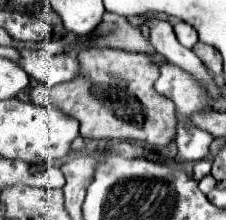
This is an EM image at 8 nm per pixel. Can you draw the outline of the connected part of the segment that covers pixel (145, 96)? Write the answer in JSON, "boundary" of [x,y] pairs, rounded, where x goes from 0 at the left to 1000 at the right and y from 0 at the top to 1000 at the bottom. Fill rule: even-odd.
{"boundary":[[[367,218],[350,236],[367,345],[314,382],[208,400],[173,382],[137,409],[155,473],[226,473],[323,527],[358,564],[358,618],[403,636],[606,636],[659,664],[739,664],[783,609],[783,491],[712,436],[677,382],[704,355],[704,300],[642,236],[518,218]]]}

